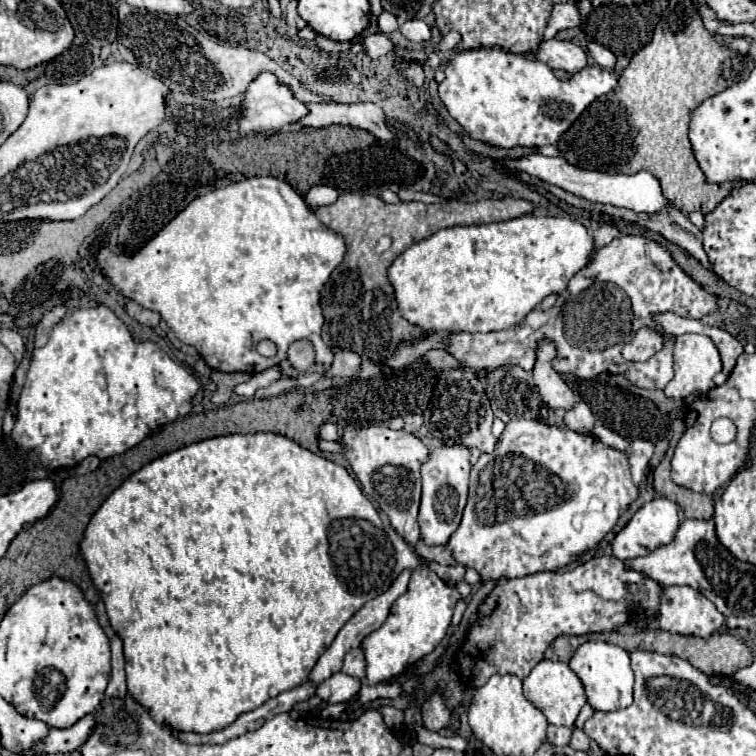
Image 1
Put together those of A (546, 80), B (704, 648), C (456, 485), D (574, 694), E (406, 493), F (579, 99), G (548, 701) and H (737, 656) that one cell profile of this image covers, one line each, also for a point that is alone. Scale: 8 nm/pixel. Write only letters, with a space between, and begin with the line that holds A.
A F
B H
C
D G
E

